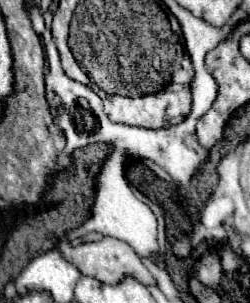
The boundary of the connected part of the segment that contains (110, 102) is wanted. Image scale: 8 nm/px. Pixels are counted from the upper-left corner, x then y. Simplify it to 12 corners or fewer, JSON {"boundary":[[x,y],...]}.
{"boundary":[[181,56],[173,83],[141,98],[105,96],[117,124],[165,128],[189,114],[191,58]]}

